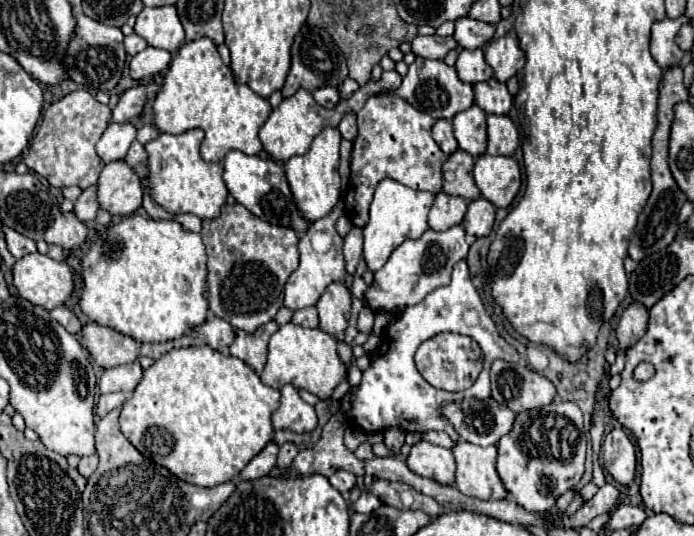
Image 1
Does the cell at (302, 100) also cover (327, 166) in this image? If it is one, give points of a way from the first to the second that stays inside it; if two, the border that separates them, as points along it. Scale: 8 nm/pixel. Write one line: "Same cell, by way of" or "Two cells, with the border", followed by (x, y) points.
Two cells, with the border (283, 165), (294, 156), (306, 154), (314, 138), (325, 127), (331, 126), (338, 129)

